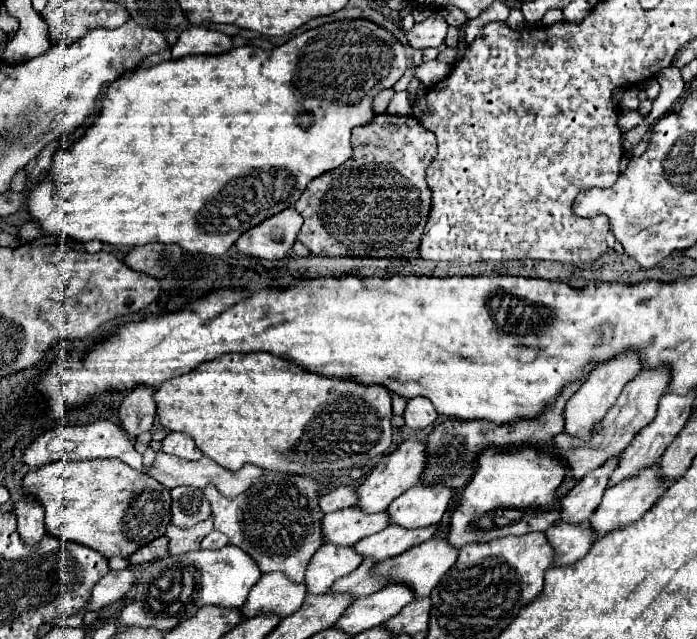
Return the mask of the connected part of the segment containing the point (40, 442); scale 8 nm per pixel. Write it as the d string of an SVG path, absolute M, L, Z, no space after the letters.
M97 420L91 424L83 424L83 426L57 426L49 432L45 432L43 436L39 436L25 452L23 452L23 464L31 466L31 468L39 468L43 464L49 462L57 462L57 460L95 460L95 458L119 458L123 462L127 462L129 466L133 466L135 470L143 470L143 458L141 454L133 448L133 440L129 440L127 432L121 430L121 426L109 422L109 420Z

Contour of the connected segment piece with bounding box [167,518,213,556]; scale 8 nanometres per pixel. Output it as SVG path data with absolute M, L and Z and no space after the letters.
M207 518L199 522L193 528L179 528L179 526L169 526L167 528L167 538L169 538L169 554L179 556L185 552L195 552L199 550L199 542L203 536L207 536L213 530L213 520Z

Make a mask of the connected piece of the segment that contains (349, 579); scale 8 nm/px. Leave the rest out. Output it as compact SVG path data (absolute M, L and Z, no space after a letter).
M363 560L359 568L355 568L351 574L339 578L331 592L339 594L339 592L347 592L353 598L361 598L361 596L369 596L377 590L383 588L383 582L379 582L379 578L371 578L371 574L367 574L367 570L371 570L371 566L377 566L377 562L367 562Z

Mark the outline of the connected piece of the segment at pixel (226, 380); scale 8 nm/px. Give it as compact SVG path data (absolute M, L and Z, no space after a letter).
M249 352L249 354L223 354L221 358L215 358L211 362L203 362L197 366L195 372L183 374L179 378L171 378L161 384L159 390L155 390L155 402L157 402L157 416L161 424L167 430L185 432L189 434L199 450L217 462L219 466L227 470L239 470L245 464L255 464L265 470L281 470L281 472L295 472L295 474L315 474L315 472L333 472L333 470L347 470L347 468L361 468L373 458L385 454L391 446L391 394L383 386L361 386L355 380L341 380L341 378L327 378L321 374L311 374L299 364L285 360L281 356L273 356L269 352Z

